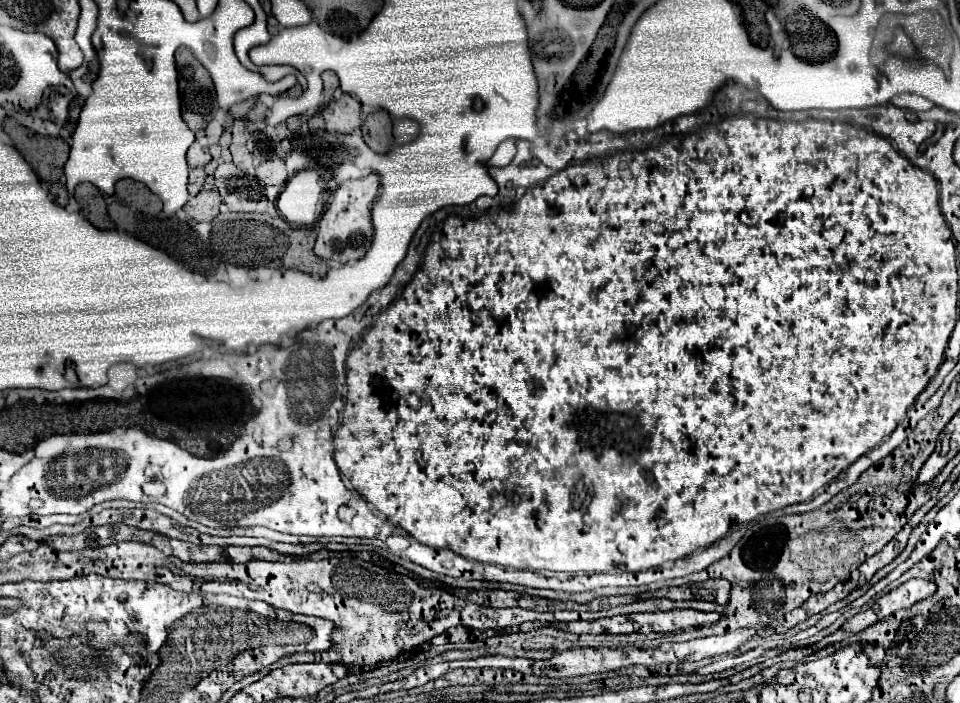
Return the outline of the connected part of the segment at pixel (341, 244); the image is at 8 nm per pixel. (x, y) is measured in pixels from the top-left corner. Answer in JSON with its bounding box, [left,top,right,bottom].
[314,172,380,264]

